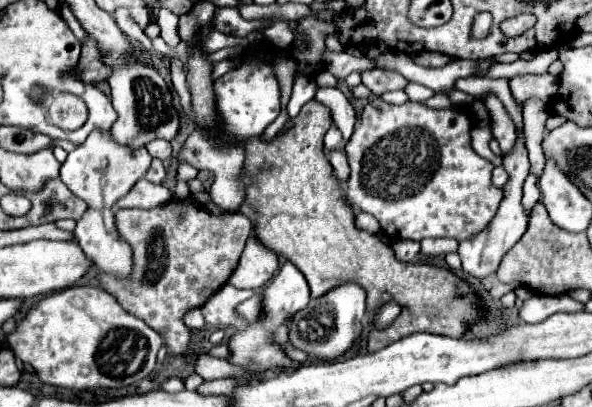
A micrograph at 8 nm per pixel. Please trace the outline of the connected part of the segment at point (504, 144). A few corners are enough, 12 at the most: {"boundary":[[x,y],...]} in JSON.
{"boundary":[[490,94],[486,108],[502,156],[510,154],[516,130],[502,102]]}

